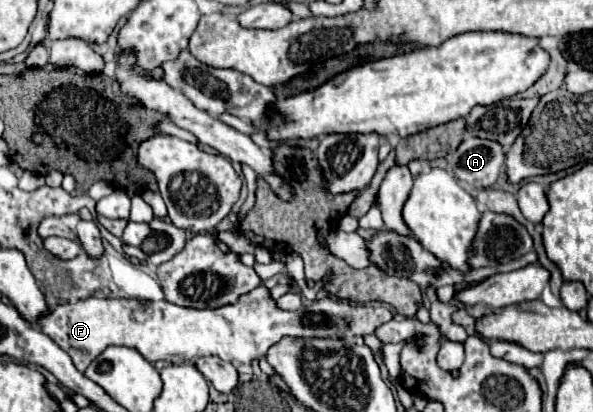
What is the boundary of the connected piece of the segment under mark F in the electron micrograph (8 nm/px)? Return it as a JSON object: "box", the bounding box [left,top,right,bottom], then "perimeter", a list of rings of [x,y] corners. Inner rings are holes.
{"box":[37,284,311,372],"perimeter":[[[261,284],[261,288],[255,288],[253,292],[241,296],[237,304],[229,304],[225,308],[215,310],[195,310],[195,308],[183,308],[171,302],[141,302],[141,300],[115,300],[115,298],[98,298],[95,296],[77,300],[77,302],[65,302],[57,304],[49,310],[49,314],[37,318],[37,326],[43,334],[47,334],[55,344],[59,344],[71,358],[79,372],[85,372],[85,368],[99,356],[107,346],[129,346],[135,348],[145,360],[149,362],[185,362],[195,360],[201,356],[219,356],[221,360],[229,362],[243,362],[249,364],[269,350],[271,344],[281,340],[281,336],[311,336],[309,334],[309,314],[307,310],[297,312],[285,312],[277,308],[277,304],[269,298],[269,290]]]}

